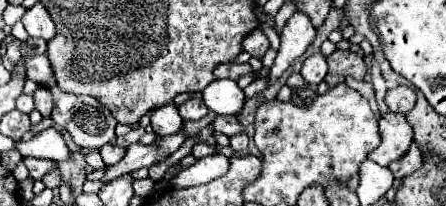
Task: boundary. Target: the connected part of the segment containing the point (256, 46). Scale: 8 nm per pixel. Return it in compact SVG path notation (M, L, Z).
M256 29L256 31L252 31L246 39L244 39L244 49L252 55L252 57L256 57L256 59L262 59L264 55L266 55L266 51L270 49L270 41L268 41L268 37L260 31L260 29Z

